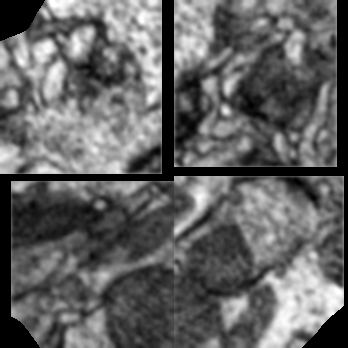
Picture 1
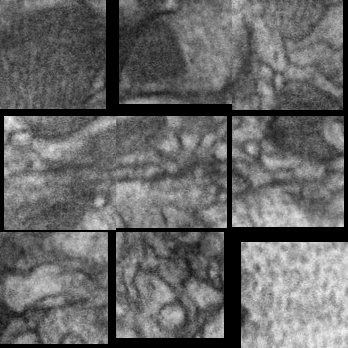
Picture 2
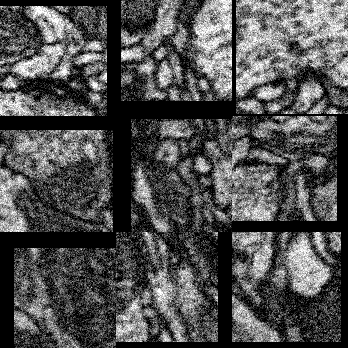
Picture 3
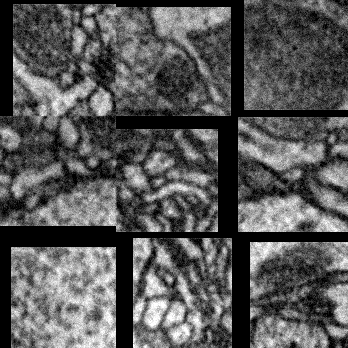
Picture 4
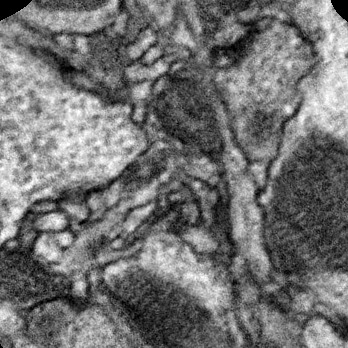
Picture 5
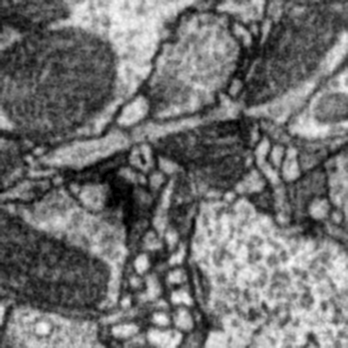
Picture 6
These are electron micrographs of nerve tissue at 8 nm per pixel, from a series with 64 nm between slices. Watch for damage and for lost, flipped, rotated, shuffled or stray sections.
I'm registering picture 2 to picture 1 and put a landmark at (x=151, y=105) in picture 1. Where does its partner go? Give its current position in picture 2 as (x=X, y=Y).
(x=208, y=209)

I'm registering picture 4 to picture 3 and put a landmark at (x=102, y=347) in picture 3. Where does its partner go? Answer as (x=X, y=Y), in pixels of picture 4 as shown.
(x=347, y=55)

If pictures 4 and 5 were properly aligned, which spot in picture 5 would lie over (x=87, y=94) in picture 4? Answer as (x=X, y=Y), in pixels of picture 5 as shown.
(x=195, y=52)

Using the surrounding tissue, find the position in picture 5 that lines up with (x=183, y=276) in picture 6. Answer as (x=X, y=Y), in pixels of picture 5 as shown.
(x=94, y=199)

